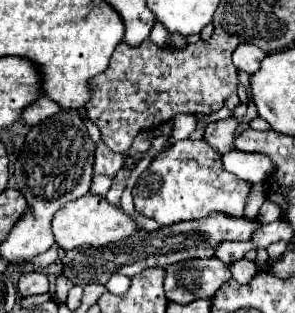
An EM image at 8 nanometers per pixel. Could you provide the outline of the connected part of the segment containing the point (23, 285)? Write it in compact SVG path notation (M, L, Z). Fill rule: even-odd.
M38 271L22 273L18 279L18 291L22 297L48 293L48 277L44 273L38 273Z

